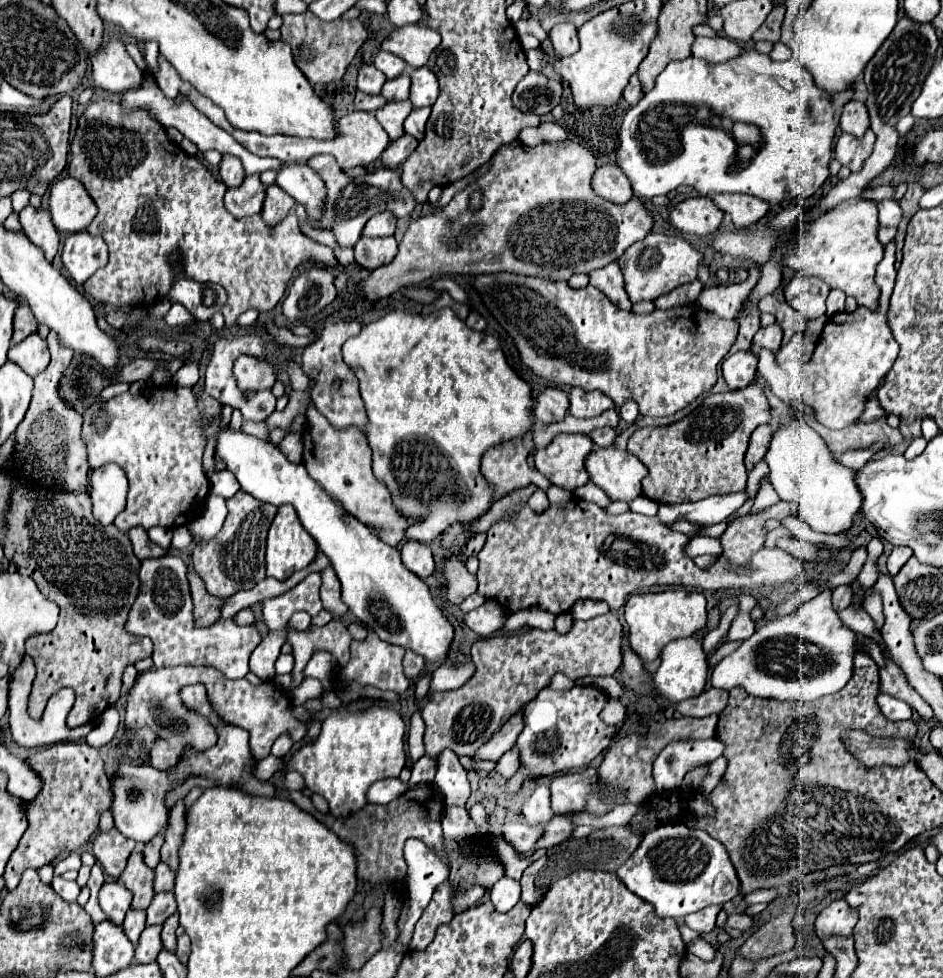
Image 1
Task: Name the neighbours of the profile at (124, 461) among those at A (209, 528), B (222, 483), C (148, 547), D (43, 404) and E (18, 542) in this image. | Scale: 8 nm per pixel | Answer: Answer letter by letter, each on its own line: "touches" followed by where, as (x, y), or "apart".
A: touches (199, 513)
B: touches (209, 485)
C: touches (137, 526)
D: touches (84, 443)
E: touches (119, 528)

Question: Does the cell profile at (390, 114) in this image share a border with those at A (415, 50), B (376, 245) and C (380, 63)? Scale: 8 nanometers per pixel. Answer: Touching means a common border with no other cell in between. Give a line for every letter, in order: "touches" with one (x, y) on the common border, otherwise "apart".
A: apart
B: apart
C: apart

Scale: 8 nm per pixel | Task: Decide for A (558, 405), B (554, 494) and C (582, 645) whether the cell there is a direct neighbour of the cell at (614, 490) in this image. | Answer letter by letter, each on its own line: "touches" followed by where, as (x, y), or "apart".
A: apart
B: apart
C: apart

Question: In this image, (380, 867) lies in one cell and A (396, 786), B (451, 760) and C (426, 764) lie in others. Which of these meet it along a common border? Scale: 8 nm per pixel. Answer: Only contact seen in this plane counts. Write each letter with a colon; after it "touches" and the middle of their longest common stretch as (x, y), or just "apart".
A: touches (388, 802)
B: touches (440, 793)
C: touches (420, 785)

